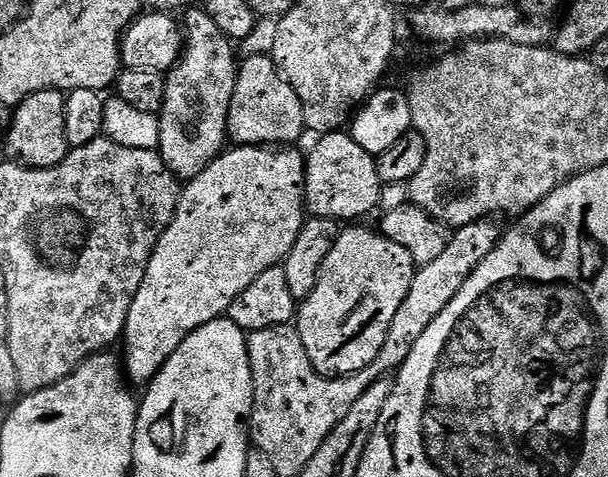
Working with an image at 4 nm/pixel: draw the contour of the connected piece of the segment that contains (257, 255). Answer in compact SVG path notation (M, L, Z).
M236 145L231 149L225 150L206 170L198 173L193 179L187 180L183 184L180 200L172 218L172 224L162 233L162 237L158 241L158 245L148 262L146 277L134 297L134 305L130 305L130 317L126 317L126 325L124 326L124 334L122 336L122 344L124 343L122 367L126 372L129 384L137 385L136 383L141 383L141 385L147 385L151 383L152 379L162 369L162 365L166 365L166 361L170 361L170 357L176 352L178 345L182 345L182 341L186 341L186 337L190 337L190 333L194 333L199 327L206 325L210 321L227 316L230 305L234 300L261 273L266 273L266 269L281 266L285 257L290 253L290 249L294 249L294 241L298 241L298 233L302 229L306 218L306 208L304 205L305 152L303 150L301 152L296 151L300 149L281 149L276 145L270 147L241 147Z

